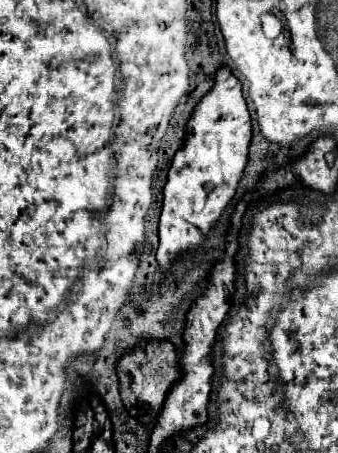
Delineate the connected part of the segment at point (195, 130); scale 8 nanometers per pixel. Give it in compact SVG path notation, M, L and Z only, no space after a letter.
M227 66L217 68L213 88L199 100L199 104L191 112L191 118L187 122L187 134L189 136L185 144L173 156L173 164L167 174L167 184L163 188L165 196L163 196L163 210L159 220L159 250L157 250L157 262L163 270L163 276L167 276L173 260L181 252L199 246L207 238L207 232L215 226L221 212L225 210L229 200L235 196L237 184L247 164L247 152L249 152L247 148L251 140L251 118L249 118L249 110L241 92L241 82L231 74Z

